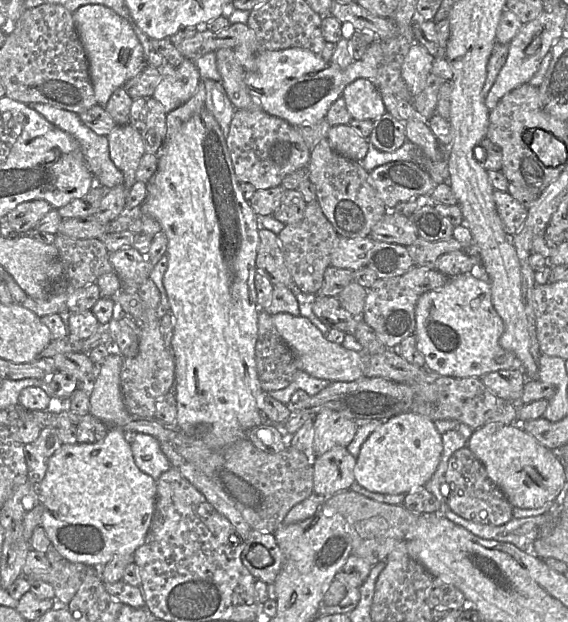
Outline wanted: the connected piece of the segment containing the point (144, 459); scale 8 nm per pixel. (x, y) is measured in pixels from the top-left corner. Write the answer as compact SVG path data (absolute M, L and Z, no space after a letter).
M137 433L131 449L137 467L155 481L172 467L161 450L160 442L151 435Z

